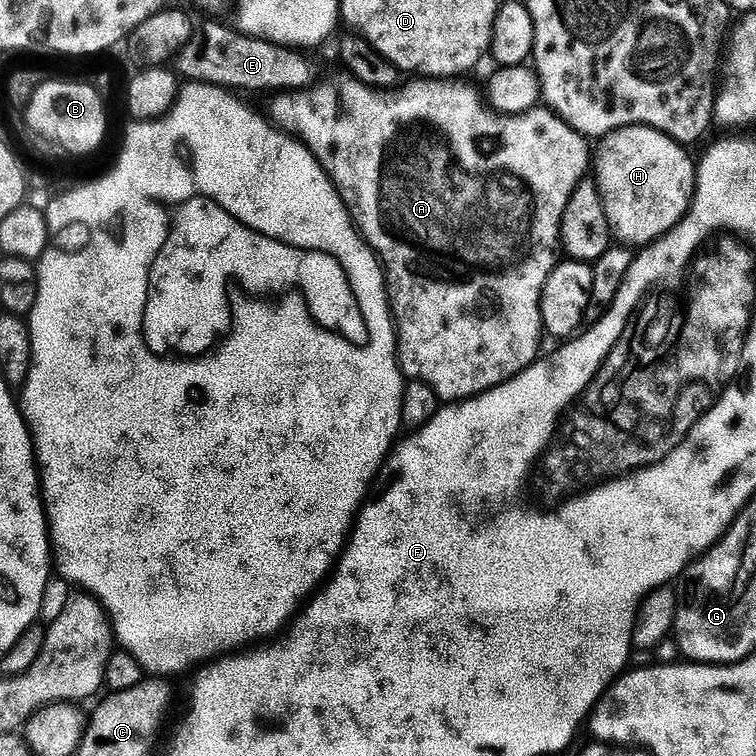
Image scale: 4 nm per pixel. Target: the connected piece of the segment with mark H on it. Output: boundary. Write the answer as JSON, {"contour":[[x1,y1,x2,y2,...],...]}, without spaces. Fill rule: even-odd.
{"contour":[[643,126,619,128,599,141,600,149,594,152,594,178,600,186,608,221,615,239,624,246,647,246,668,233,688,213,696,195,696,170,694,160,688,157,689,149,664,132]]}

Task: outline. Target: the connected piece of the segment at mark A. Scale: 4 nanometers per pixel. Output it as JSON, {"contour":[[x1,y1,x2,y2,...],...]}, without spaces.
{"contour":[[416,78,413,84,405,83,399,90,390,92,377,92,365,86,365,84,353,83,352,88,344,88,339,92,336,88,319,88,312,91,286,91,277,95,276,100,272,104,272,112,270,116,279,127,283,128,289,135,297,137,300,141,311,150,318,158,318,162,326,170,326,174,335,182,336,188,340,191,340,196,348,205,348,212,352,215,352,221,356,227,360,229,360,234,373,252,380,258,381,265,384,269,384,279,388,289,388,303,392,310,392,318,396,325,398,333,398,363,400,371,404,373,408,380,421,380,426,382,426,386,430,386,430,390,434,390,434,394,438,394,438,398,442,402,463,402,471,400,474,396,481,396,484,392,489,392,491,388,496,388,499,384,505,384,507,380,512,380,519,372,525,372,531,364,537,363,540,352,540,336,542,337,542,329,544,323,540,317,540,299,542,298,542,290,546,286,546,278,550,278,550,274,556,268,558,263,558,249,561,247,560,242,560,223,562,222,562,214,566,210,566,202,570,202,570,194,574,194,574,190,580,185,580,181,585,179,587,170,590,168,590,148,588,152,589,141,582,134,578,134,571,126,564,121,561,116,557,116,555,112,544,106,537,106,531,112,523,112,520,116,496,116,494,117,484,107,482,96,475,92,470,85,460,85,452,78]]}

